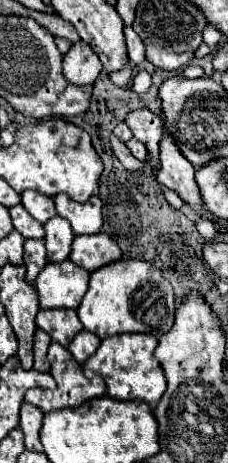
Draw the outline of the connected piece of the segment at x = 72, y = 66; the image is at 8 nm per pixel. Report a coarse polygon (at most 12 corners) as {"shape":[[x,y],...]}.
{"shape":[[83,41],[63,55],[63,75],[91,85],[101,61]]}

